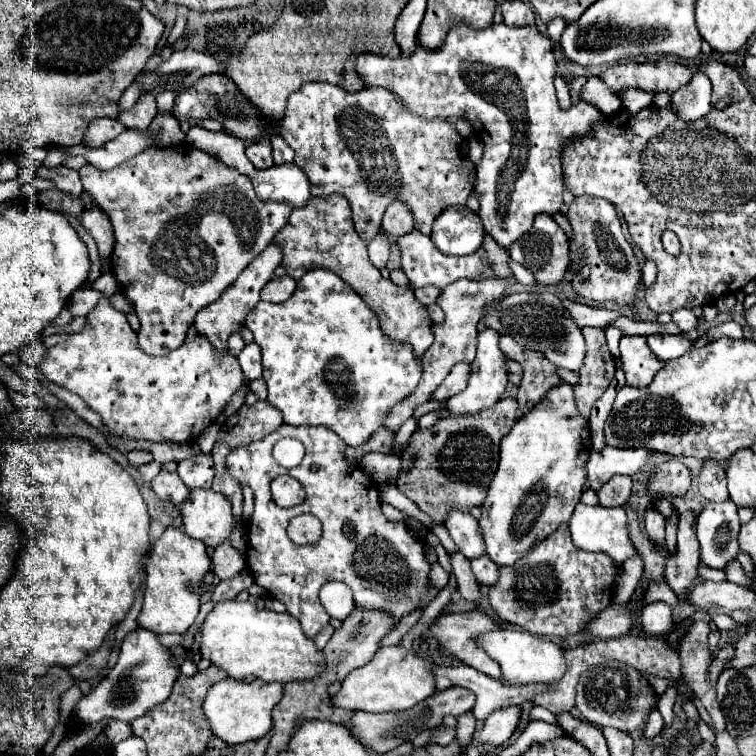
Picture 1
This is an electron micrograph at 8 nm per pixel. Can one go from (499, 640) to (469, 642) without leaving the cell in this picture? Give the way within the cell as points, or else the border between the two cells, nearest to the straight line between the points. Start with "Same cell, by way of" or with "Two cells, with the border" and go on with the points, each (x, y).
Two cells, with the border (500, 680), (503, 678), (501, 666), (483, 649), (483, 646), (480, 646), (479, 639), (485, 633), (498, 631), (502, 628)

